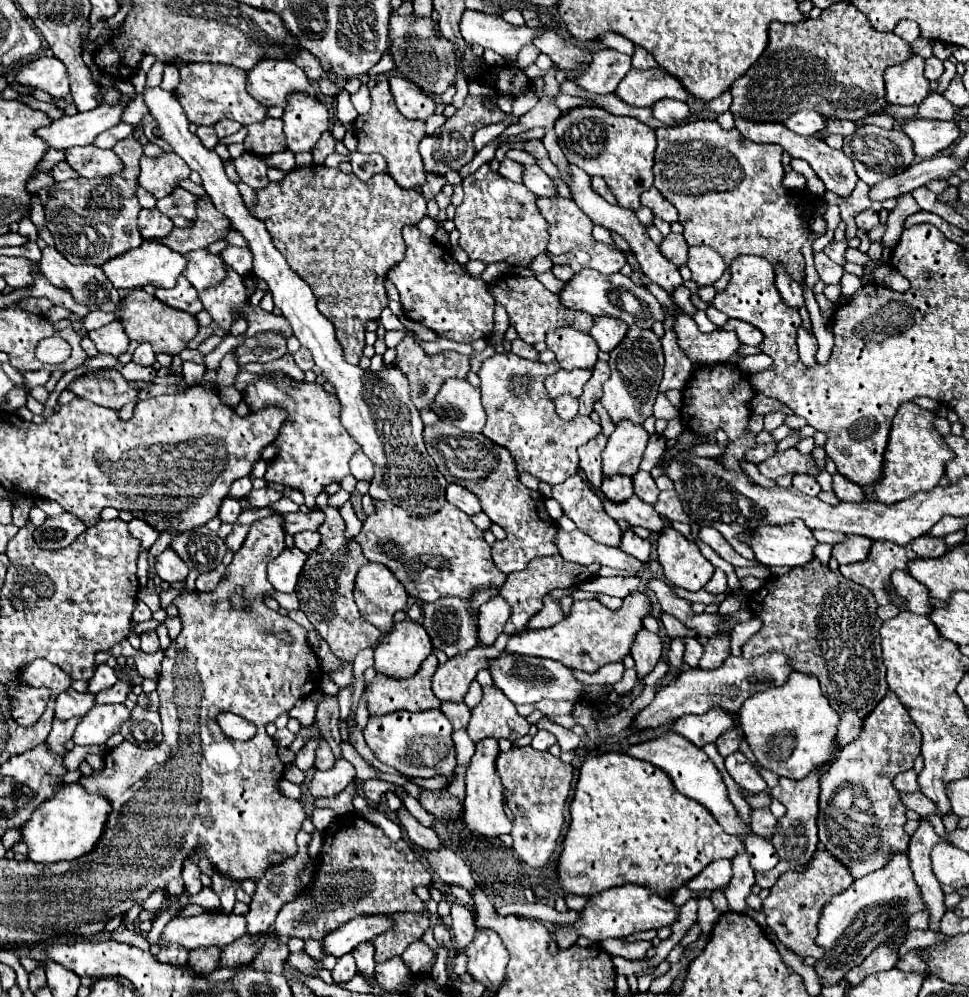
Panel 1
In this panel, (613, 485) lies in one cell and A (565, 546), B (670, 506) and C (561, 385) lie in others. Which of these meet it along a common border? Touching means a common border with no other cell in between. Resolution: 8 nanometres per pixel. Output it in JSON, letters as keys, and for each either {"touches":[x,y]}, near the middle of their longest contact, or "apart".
{"A":"apart","B":"apart","C":"apart"}

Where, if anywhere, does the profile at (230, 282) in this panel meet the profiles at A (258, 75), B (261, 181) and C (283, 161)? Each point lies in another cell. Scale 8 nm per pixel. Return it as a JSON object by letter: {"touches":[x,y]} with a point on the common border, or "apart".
{"A":"apart","B":"apart","C":"apart"}

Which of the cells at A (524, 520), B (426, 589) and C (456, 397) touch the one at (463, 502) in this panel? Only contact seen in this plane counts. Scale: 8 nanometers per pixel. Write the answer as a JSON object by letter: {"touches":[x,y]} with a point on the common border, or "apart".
{"A":{"touches":[470,491]},"B":{"touches":[458,508]},"C":"apart"}

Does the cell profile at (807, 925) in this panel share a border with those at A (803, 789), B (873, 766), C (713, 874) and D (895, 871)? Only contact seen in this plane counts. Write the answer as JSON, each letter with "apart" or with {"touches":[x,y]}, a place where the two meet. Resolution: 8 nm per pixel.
{"A":{"touches":[779,876]},"B":{"touches":[841,863]},"C":"apart","D":{"touches":[820,915]}}

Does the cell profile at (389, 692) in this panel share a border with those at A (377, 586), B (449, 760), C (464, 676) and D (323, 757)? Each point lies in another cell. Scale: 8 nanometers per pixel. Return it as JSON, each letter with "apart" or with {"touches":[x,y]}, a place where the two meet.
{"A":"apart","B":{"touches":[405,710]},"C":{"touches":[431,685]},"D":"apart"}

